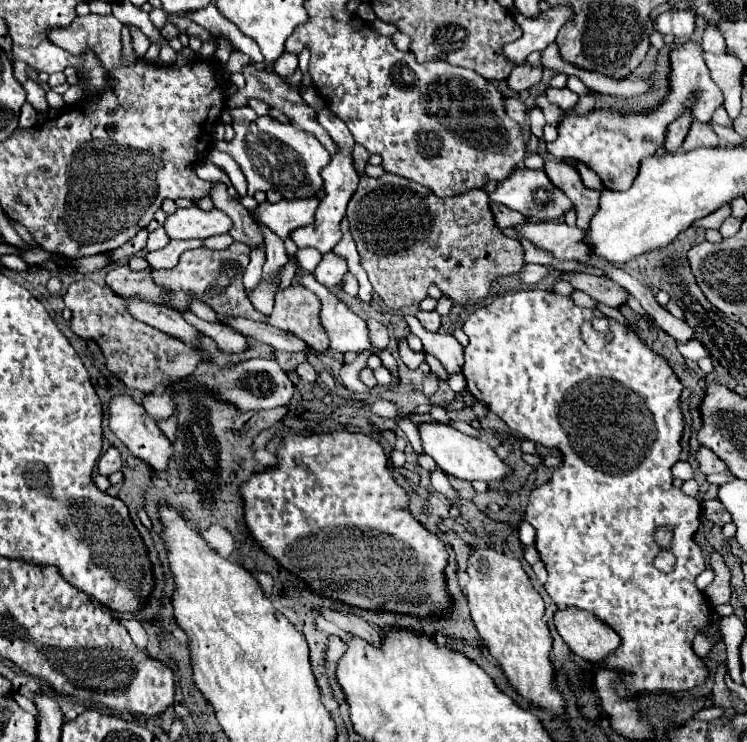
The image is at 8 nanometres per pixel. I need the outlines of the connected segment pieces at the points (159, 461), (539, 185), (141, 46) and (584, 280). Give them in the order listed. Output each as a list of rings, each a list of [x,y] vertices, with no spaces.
[[[115,394],[111,398],[111,402],[109,402],[109,428],[131,450],[131,454],[145,460],[151,468],[155,468],[155,470],[165,470],[167,468],[169,456],[173,454],[171,452],[171,442],[163,436],[163,432],[159,430],[155,420],[149,418],[145,408],[141,408],[141,404],[137,404],[131,396]]]
[[[517,168],[509,178],[505,178],[497,190],[493,194],[489,194],[489,198],[497,204],[505,204],[511,210],[521,212],[527,218],[535,218],[535,220],[559,220],[563,218],[569,210],[573,210],[573,202],[557,188],[553,186],[553,182],[547,178],[547,174],[543,170],[529,170],[529,168]]]
[[[129,26],[129,30],[131,30],[131,38],[133,38],[133,48],[135,48],[135,52],[139,54],[139,56],[143,56],[145,52],[147,52],[147,48],[149,48],[149,38],[137,28],[137,26]]]
[[[583,272],[563,274],[561,280],[571,284],[577,290],[589,294],[597,302],[603,302],[603,304],[611,306],[611,308],[619,308],[623,302],[627,302],[625,290],[619,284],[615,284],[613,280],[599,278],[599,276],[593,276],[593,274],[583,274]]]

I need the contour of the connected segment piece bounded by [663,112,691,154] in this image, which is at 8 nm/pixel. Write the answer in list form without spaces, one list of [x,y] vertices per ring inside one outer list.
[[[687,112],[685,116],[679,116],[677,120],[673,120],[673,122],[669,124],[667,136],[665,136],[665,144],[663,144],[663,152],[665,152],[665,154],[675,154],[675,152],[681,148],[685,136],[687,136],[689,126],[691,126],[691,116],[689,116],[689,112]]]

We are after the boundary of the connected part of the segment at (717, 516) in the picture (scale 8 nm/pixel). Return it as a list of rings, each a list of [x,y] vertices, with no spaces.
[[[705,500],[703,502],[703,516],[707,520],[711,520],[713,524],[717,524],[717,526],[723,526],[723,524],[731,522],[725,506],[719,500]]]

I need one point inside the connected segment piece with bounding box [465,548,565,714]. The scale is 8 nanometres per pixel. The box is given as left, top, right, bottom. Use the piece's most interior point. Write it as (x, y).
(508, 614)

